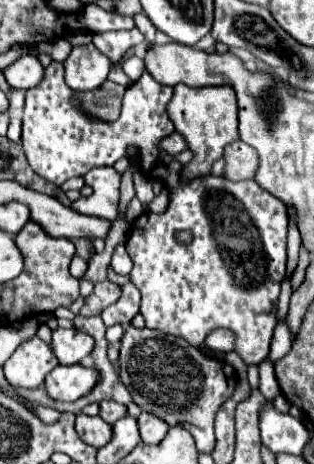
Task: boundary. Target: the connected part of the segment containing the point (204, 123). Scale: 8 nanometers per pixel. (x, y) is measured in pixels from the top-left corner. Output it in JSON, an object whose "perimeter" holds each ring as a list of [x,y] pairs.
{"perimeter":[[[178,84],[174,88],[174,98],[168,104],[168,116],[176,126],[176,132],[184,136],[194,158],[182,166],[182,180],[194,180],[198,176],[208,176],[212,164],[222,158],[224,146],[238,140],[238,108],[236,94],[228,86],[208,86],[190,88]]]}

